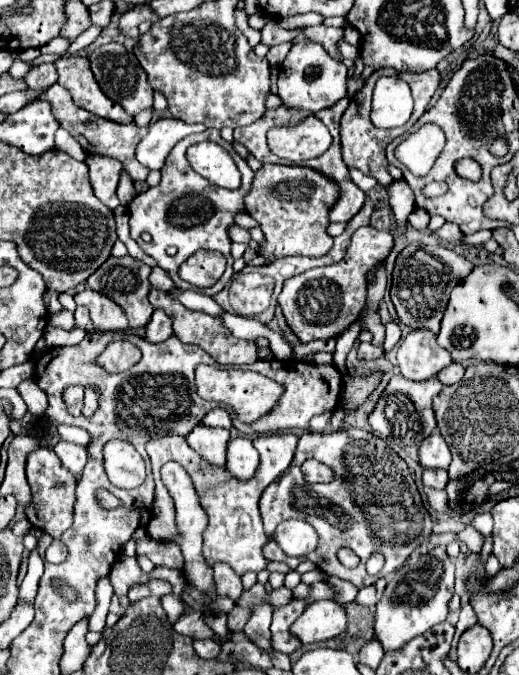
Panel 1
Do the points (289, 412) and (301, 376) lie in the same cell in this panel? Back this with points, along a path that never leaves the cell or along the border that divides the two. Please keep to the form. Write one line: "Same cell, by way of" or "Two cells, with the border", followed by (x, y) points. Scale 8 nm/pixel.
Same cell, by way of (299, 394)

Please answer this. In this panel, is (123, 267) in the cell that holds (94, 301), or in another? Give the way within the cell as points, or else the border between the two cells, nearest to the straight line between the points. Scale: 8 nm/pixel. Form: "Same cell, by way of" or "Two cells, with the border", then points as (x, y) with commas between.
Two cells, with the border (87, 289), (101, 292), (108, 296), (109, 299), (117, 302), (128, 317), (129, 330)

